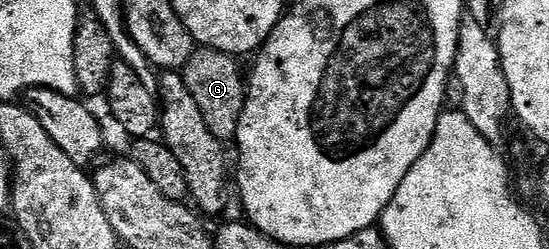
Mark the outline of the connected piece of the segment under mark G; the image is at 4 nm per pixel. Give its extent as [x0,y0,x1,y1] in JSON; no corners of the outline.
[183,46,247,141]

